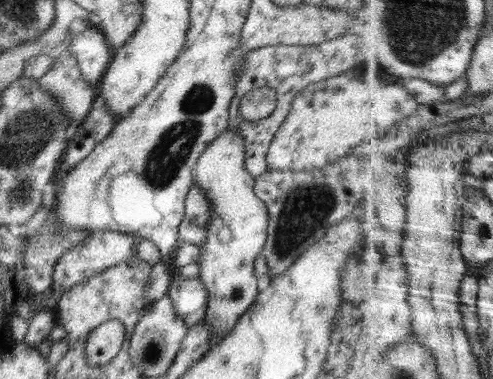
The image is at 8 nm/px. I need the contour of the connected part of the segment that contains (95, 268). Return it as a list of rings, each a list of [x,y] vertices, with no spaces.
[[[93,230],[80,245],[76,245],[74,249],[68,249],[56,261],[56,265],[54,265],[52,271],[52,281],[49,285],[50,296],[60,295],[60,293],[68,291],[77,283],[106,271],[108,266],[115,266],[116,264],[127,262],[136,255],[142,261],[150,263],[150,265],[161,261],[158,247],[148,239],[110,230]]]

